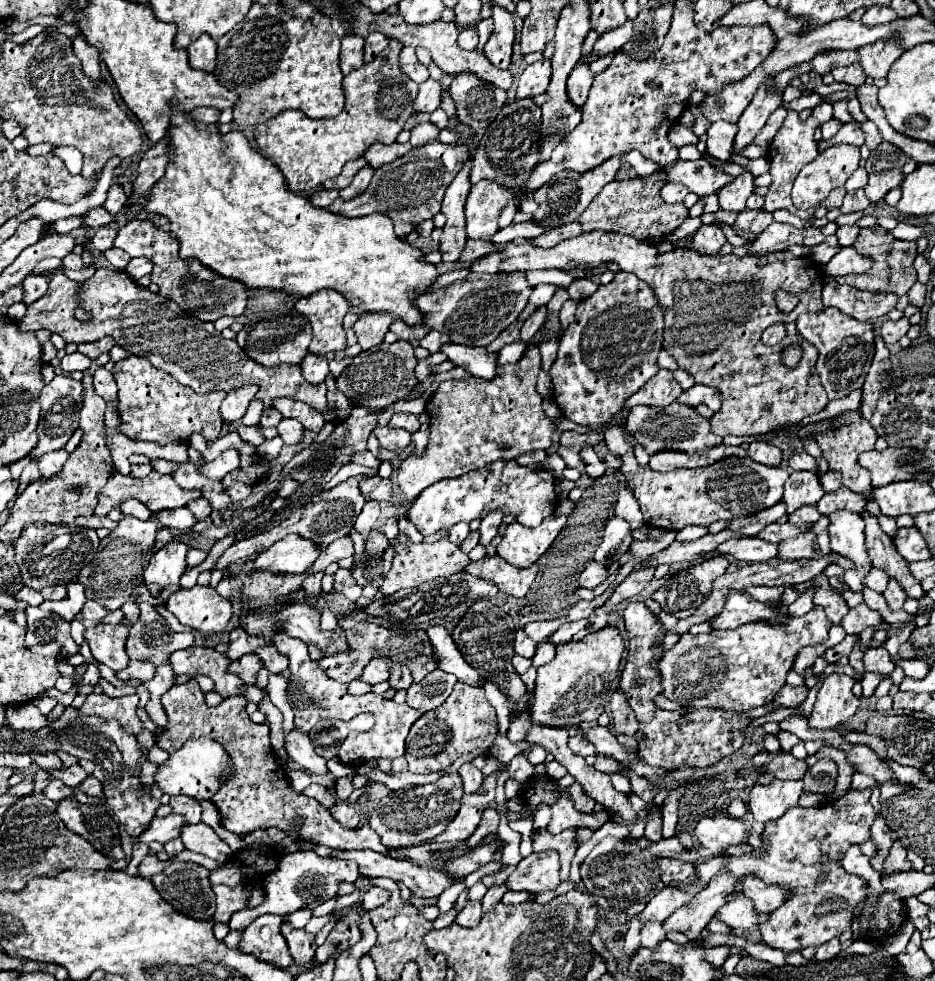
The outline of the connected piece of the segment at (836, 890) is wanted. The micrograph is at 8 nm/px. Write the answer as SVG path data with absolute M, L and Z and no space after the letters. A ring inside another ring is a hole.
M849 787L849 791L845 791L841 797L837 797L835 801L827 801L821 807L789 807L783 817L765 823L765 829L761 833L763 845L759 849L753 849L751 853L745 853L741 857L725 853L695 863L693 883L685 885L685 889L673 889L671 885L667 885L647 903L643 913L635 915L629 921L629 929L623 937L623 951L627 961L631 961L633 953L637 953L637 949L641 947L639 931L645 921L665 921L675 909L687 905L693 895L705 889L705 885L709 885L709 881L723 867L733 877L755 875L767 885L779 885L789 891L785 903L773 913L769 913L769 919L765 923L757 925L767 945L777 947L781 951L799 951L803 947L819 947L833 937L839 937L843 931L849 931L857 917L857 911L861 909L861 905L865 905L869 897L869 885L865 879L847 873L841 867L841 857L847 853L847 847L863 845L871 837L869 827L875 819L875 811L869 803L869 797L869 787ZM823 857L827 857L829 861L829 873L821 879Z

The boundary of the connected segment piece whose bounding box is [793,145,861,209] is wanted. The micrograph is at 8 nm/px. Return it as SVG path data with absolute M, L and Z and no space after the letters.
M835 145L807 163L795 179L793 203L797 209L809 209L819 205L833 189L843 187L847 177L859 167L859 147Z

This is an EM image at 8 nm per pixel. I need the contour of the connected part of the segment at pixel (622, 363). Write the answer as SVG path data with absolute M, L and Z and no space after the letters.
M615 273L609 285L599 285L599 289L591 297L579 301L575 321L561 335L557 359L549 369L555 403L561 407L563 415L577 425L605 425L623 407L623 401L639 391L659 371L657 353L661 349L661 343L663 311L657 305L651 287L633 273Z

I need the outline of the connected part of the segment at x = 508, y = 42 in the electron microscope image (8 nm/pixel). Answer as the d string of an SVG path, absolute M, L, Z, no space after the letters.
M493 7L495 29L483 47L485 57L499 69L507 69L515 39L515 19L505 7Z

